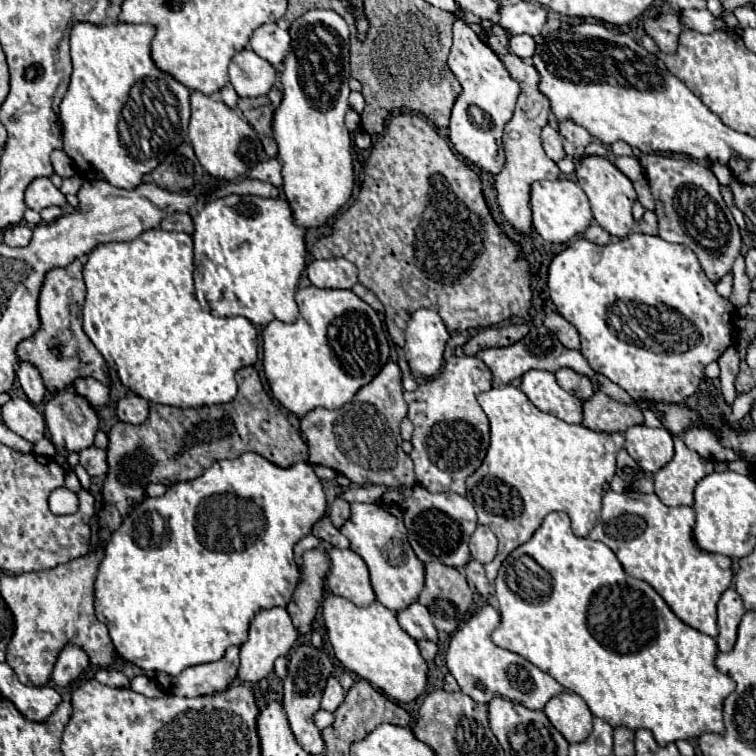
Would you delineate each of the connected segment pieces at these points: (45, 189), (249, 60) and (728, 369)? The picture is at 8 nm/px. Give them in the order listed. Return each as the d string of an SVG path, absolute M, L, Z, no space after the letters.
M35 178L27 190L25 190L25 204L27 208L41 212L47 206L65 206L65 196L59 192L59 188L53 186L49 178Z
M245 48L231 58L229 78L241 98L255 98L271 90L275 82L275 70L267 60Z
M731 346L727 348L721 358L717 360L719 366L721 366L721 394L725 398L727 404L733 404L737 392L735 392L735 378L737 378L737 372L739 372L739 354L737 354L737 348Z

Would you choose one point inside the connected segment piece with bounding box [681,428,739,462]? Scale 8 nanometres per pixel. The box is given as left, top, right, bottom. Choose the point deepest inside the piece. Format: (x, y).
(705, 442)

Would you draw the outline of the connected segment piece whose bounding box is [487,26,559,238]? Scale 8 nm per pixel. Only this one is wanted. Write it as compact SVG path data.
M495 26L493 30L487 32L489 36L489 46L493 48L493 52L499 56L499 60L507 66L509 74L521 84L523 92L517 100L517 108L515 114L511 118L511 122L505 126L505 134L503 134L503 142L505 142L505 154L507 154L507 164L503 168L503 172L499 172L495 176L495 188L497 188L497 204L503 212L503 218L515 228L517 234L531 238L531 230L533 230L533 222L531 222L531 206L529 206L529 194L531 194L531 182L537 180L557 180L559 178L559 168L557 164L547 158L543 146L541 146L541 130L547 124L547 116L549 116L549 100L539 92L537 84L539 84L539 74L531 64L525 64L521 58L517 58L513 52L509 52L507 44L509 44L509 34Z

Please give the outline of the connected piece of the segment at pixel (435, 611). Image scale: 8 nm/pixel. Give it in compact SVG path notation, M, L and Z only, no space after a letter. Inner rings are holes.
M441 562L425 564L425 586L419 594L419 602L431 612L437 630L453 632L465 618L473 592L467 586L465 574L457 568Z

